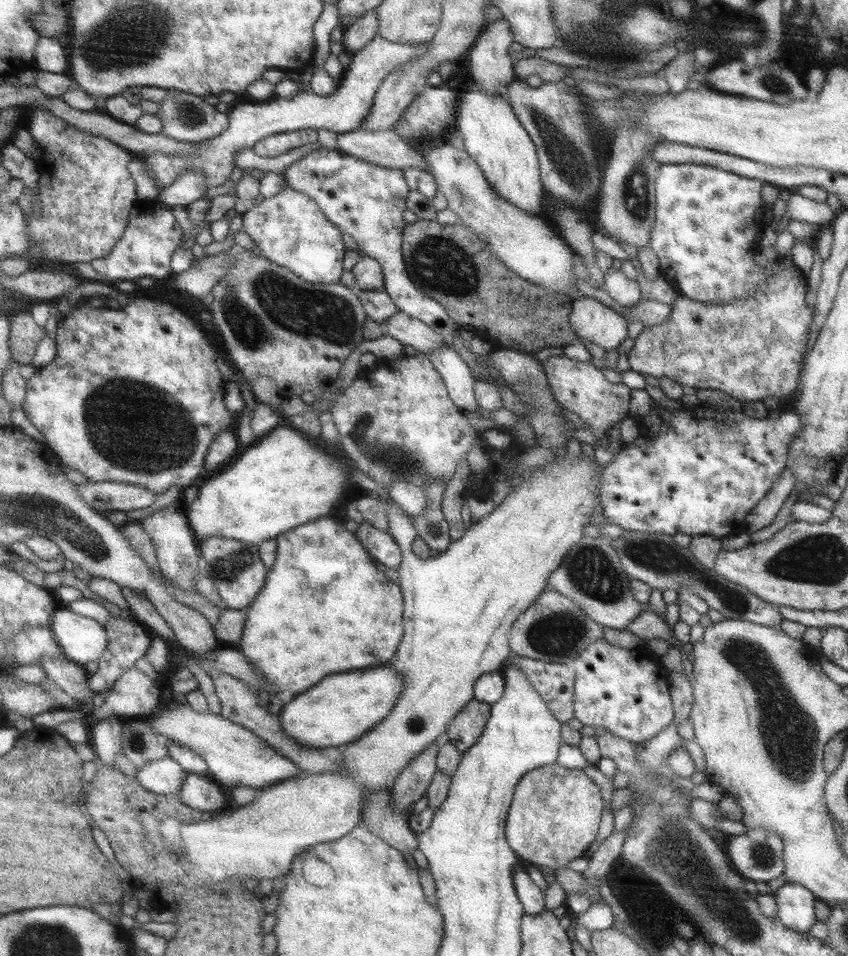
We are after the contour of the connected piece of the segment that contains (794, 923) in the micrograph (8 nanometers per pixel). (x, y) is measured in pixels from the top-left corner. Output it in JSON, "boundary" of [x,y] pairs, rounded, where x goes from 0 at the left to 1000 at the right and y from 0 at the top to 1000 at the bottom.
{"boundary":[[[927,922],[913,934],[921,965],[939,975],[950,976],[963,962],[963,937],[947,925]]]}

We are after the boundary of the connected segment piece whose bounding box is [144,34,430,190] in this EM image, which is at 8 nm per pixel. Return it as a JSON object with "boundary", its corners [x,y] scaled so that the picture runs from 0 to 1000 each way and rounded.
{"boundary":[[[445,36],[425,54],[413,58],[415,65],[407,73],[404,83],[399,86],[399,92],[392,99],[375,100],[370,96],[354,95],[342,104],[328,101],[315,106],[300,106],[295,109],[276,108],[272,110],[274,116],[268,119],[269,134],[255,144],[231,151],[230,159],[223,159],[217,163],[196,163],[189,159],[170,160],[176,167],[176,176],[182,183],[180,187],[189,197],[196,198],[202,196],[210,185],[221,179],[221,176],[228,176],[239,180],[244,186],[242,191],[245,199],[271,187],[277,175],[275,163],[278,158],[285,155],[300,155],[302,150],[318,141],[354,137],[361,134],[384,135],[399,141],[425,136],[425,130],[439,115],[441,100],[458,76],[469,72],[469,69],[499,59],[506,49],[507,44],[505,43],[492,47],[472,46],[460,44]]]}

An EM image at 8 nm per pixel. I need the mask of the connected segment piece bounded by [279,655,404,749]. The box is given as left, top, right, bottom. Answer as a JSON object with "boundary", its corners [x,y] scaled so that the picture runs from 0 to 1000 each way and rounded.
{"boundary":[[[465,685],[459,694],[384,707],[334,737],[329,747],[331,760],[356,781],[379,783],[415,778],[448,757],[472,730],[476,711],[466,698],[467,689]]]}

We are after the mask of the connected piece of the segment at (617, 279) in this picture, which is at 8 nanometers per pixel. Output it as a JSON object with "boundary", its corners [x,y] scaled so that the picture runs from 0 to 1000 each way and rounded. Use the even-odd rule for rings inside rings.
{"boundary":[[[719,281],[713,286],[710,298],[717,309],[736,320],[748,320],[756,314],[754,295],[741,291],[731,281]]]}

